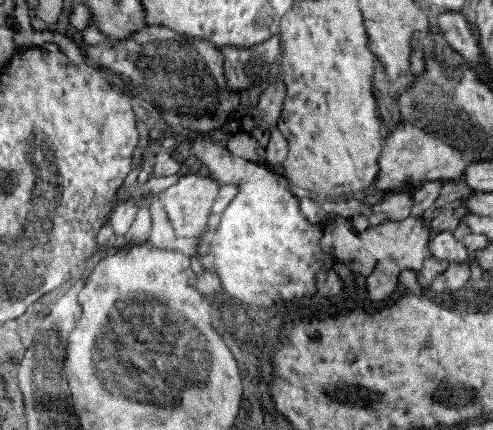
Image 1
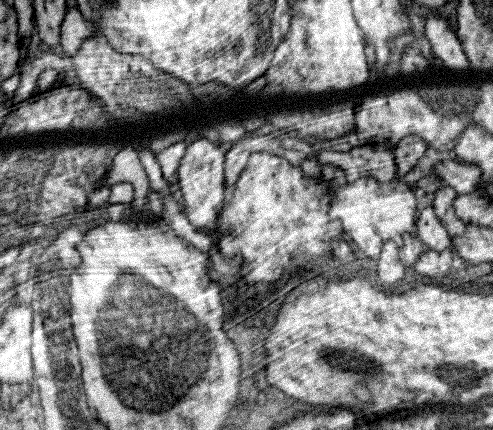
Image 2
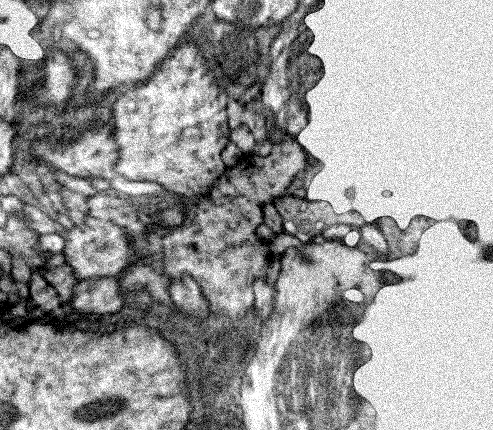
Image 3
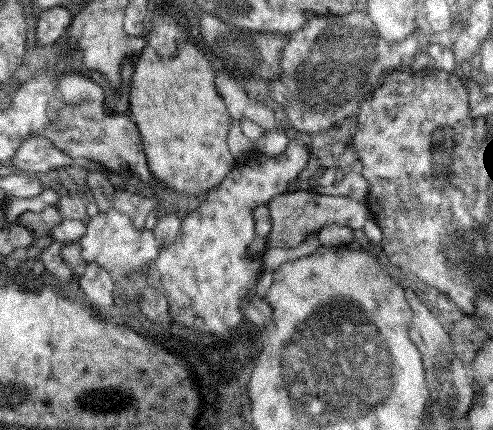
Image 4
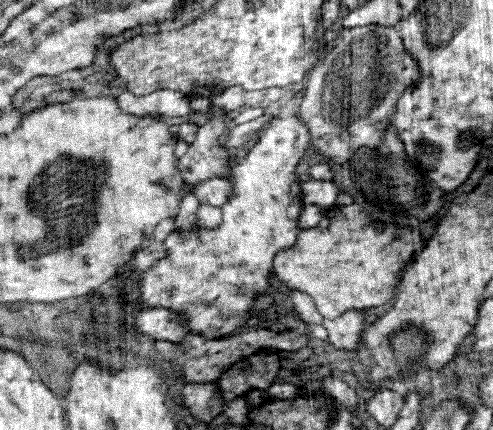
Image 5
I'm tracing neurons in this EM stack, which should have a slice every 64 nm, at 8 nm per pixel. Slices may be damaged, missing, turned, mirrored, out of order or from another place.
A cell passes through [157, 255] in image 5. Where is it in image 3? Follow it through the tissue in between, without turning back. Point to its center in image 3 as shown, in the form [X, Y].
[264, 300]

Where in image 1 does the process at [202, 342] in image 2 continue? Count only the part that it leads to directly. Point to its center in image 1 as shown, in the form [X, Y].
[160, 371]

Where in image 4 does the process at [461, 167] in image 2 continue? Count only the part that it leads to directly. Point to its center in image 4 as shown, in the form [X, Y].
[21, 186]

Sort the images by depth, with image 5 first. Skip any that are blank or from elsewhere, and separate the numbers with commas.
5, 3, 4, 1, 2

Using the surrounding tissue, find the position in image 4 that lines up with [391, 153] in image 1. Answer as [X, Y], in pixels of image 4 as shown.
[129, 133]

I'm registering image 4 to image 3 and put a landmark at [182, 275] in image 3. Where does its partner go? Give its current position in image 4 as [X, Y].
[162, 306]

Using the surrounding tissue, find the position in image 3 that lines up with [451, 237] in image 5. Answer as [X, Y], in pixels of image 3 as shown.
[171, 24]

